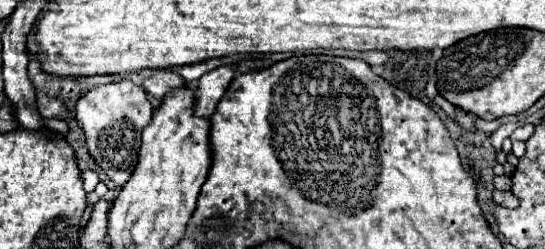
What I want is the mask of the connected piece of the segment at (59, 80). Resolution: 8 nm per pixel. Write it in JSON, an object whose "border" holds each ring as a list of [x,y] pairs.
{"border":[[[30,61],[28,77],[36,87],[36,103],[42,117],[74,117],[74,105],[82,95],[82,89],[74,79],[48,75],[40,69],[38,61]]]}

